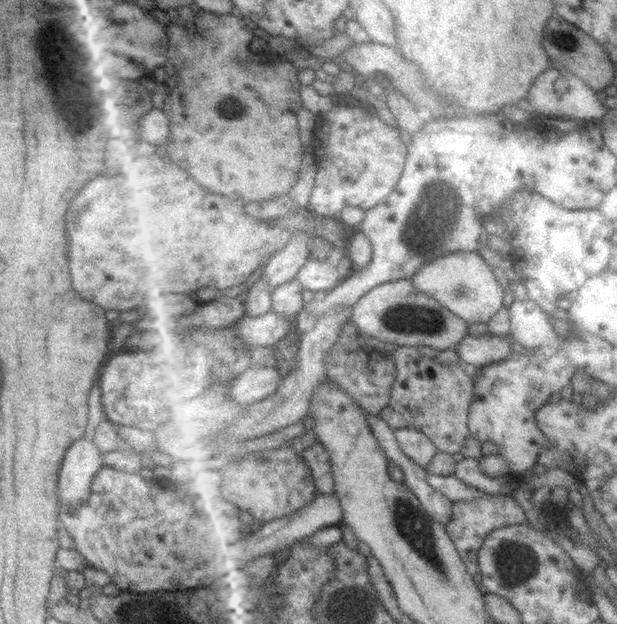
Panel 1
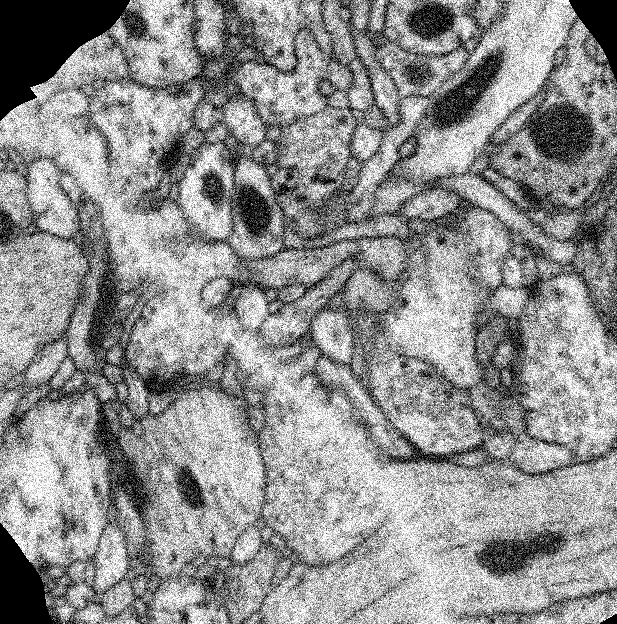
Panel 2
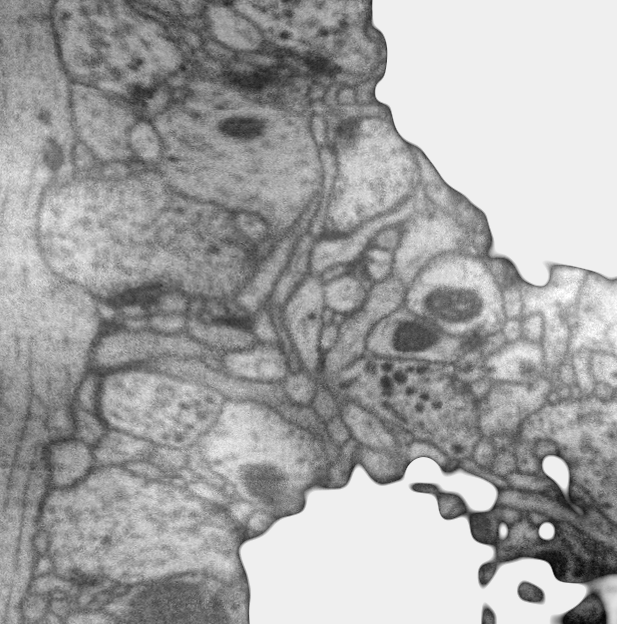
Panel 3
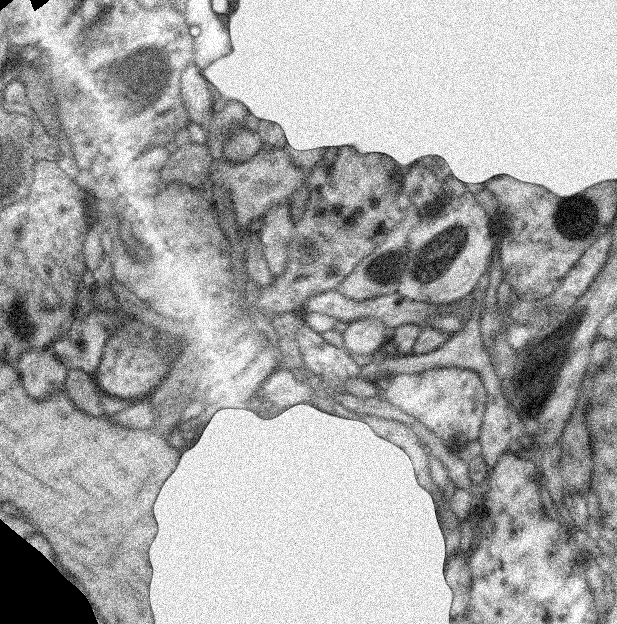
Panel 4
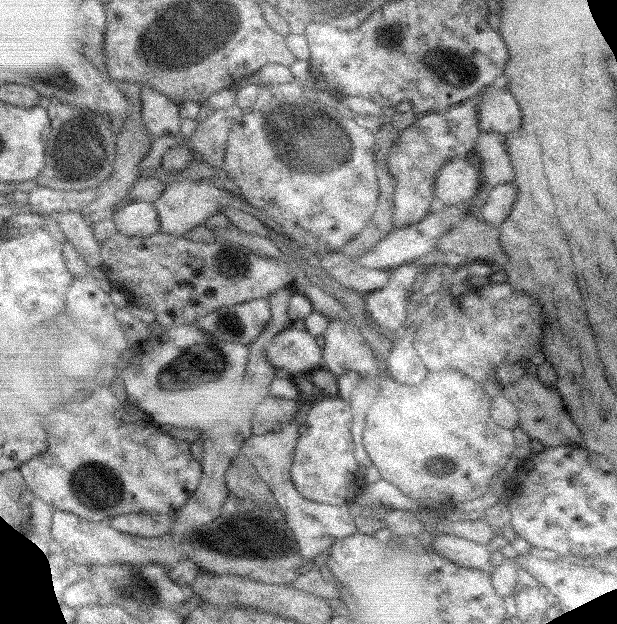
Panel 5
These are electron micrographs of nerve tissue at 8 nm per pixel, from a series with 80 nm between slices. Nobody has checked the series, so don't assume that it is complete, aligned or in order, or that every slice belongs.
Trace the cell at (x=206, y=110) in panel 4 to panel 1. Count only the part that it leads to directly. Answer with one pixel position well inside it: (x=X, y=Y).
(x=385, y=594)

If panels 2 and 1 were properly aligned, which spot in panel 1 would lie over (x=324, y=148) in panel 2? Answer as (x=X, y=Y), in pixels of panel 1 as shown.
(x=431, y=409)

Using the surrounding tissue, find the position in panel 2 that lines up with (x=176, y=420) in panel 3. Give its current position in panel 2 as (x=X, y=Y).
(x=435, y=394)

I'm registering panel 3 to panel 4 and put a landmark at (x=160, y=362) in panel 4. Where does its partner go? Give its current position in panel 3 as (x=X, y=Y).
(x=170, y=391)

